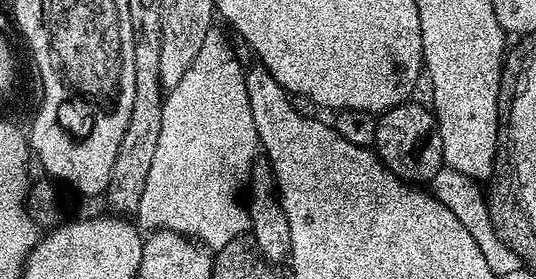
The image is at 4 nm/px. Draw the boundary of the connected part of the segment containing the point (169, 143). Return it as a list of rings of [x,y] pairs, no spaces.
[[[214,26],[203,41],[203,48],[199,50],[195,60],[188,67],[187,72],[180,79],[179,84],[168,89],[163,100],[163,122],[159,126],[159,140],[155,142],[155,156],[153,163],[155,169],[147,172],[145,182],[146,189],[152,190],[157,184],[157,224],[158,229],[166,232],[176,232],[178,236],[188,236],[194,241],[200,242],[206,249],[216,250],[227,246],[227,242],[238,239],[249,226],[249,214],[246,205],[237,197],[237,188],[244,189],[247,184],[247,173],[253,167],[253,161],[258,159],[259,145],[257,142],[257,131],[255,130],[255,118],[251,118],[251,102],[247,102],[247,86],[245,85],[246,69],[241,68],[237,61],[237,52],[229,45],[229,40]]]

